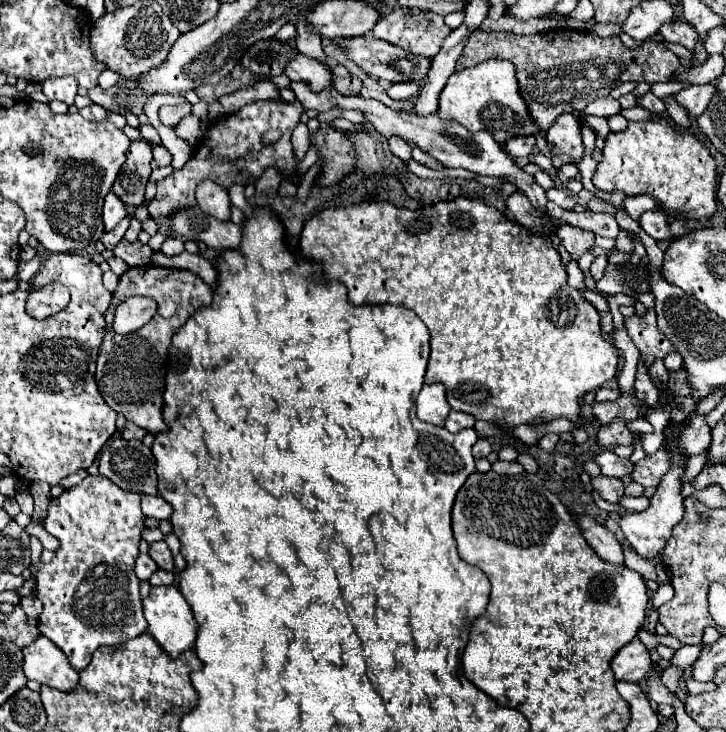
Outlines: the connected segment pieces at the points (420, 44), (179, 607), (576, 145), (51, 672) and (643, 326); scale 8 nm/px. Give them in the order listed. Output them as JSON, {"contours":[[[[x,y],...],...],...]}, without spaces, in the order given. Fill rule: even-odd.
{"contours":[[[[396,8],[392,14],[384,16],[372,32],[376,38],[400,46],[408,54],[434,58],[444,38],[450,34],[450,28],[438,14]]],[[[152,586],[150,594],[142,600],[142,608],[144,608],[144,618],[148,622],[148,632],[172,658],[176,658],[182,650],[194,644],[198,626],[188,602],[184,600],[184,596],[176,586]]],[[[562,114],[556,122],[546,130],[546,142],[550,146],[550,154],[560,158],[564,164],[578,164],[584,156],[582,144],[582,124],[574,114]]],[[[40,636],[36,642],[26,646],[22,654],[22,670],[28,680],[36,680],[64,692],[78,686],[78,672],[70,666],[64,652],[48,638]]],[[[648,310],[642,318],[626,318],[626,330],[640,354],[646,356],[646,364],[652,364],[654,358],[664,358],[668,352],[674,350],[668,338],[664,338],[664,334],[660,334],[660,330],[656,328],[654,310]]]]}

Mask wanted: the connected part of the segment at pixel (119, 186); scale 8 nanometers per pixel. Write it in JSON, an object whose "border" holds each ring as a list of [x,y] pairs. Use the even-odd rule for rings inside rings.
{"border":[[[140,138],[134,140],[128,148],[126,162],[120,168],[120,174],[112,186],[112,192],[124,202],[124,204],[140,204],[144,200],[144,190],[150,178],[150,160],[152,160],[152,146]]]}

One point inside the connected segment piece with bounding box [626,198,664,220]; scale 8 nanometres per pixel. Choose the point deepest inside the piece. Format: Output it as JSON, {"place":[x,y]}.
{"place":[634,206]}

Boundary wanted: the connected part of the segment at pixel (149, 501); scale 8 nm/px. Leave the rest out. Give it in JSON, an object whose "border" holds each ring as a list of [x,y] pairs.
{"border":[[[146,494],[146,496],[142,496],[140,506],[148,518],[156,518],[156,520],[168,520],[168,516],[172,514],[172,506],[160,496]]]}

